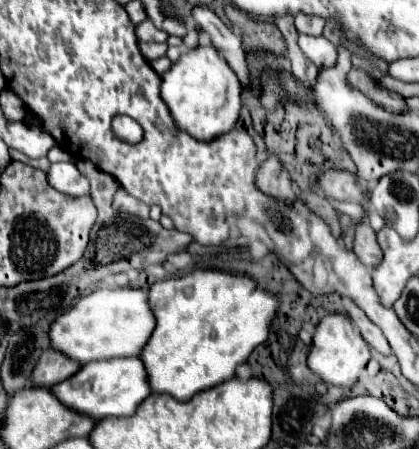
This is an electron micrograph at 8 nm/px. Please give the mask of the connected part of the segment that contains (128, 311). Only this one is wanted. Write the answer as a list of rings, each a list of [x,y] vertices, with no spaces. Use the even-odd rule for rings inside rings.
[[[96,289],[82,297],[72,309],[60,313],[50,325],[50,347],[68,359],[86,365],[92,361],[138,357],[148,335],[152,333],[152,313],[148,311],[148,297],[142,289]]]

